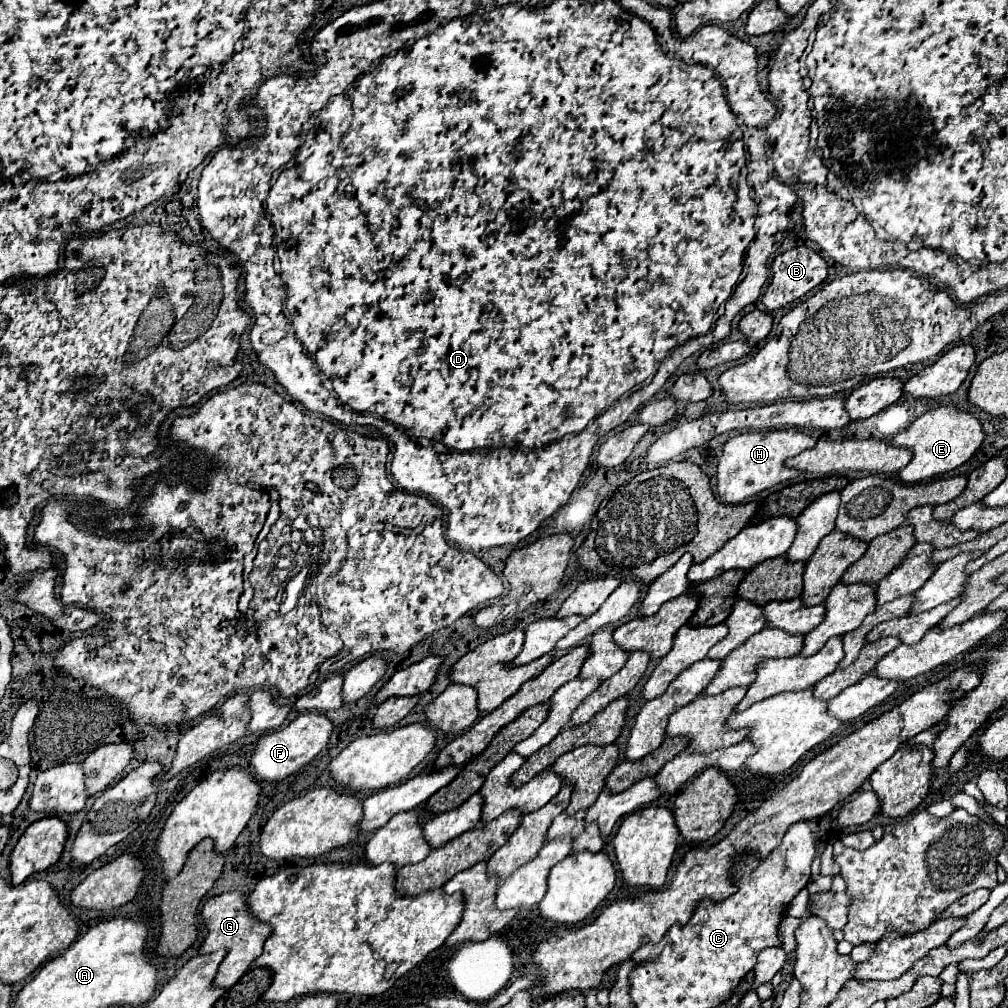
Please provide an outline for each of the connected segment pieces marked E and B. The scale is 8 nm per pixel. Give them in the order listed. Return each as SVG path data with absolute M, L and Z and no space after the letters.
M941 405L937 409L929 409L919 419L915 419L905 431L897 433L891 439L891 445L907 447L913 451L911 463L901 471L897 471L897 475L903 483L919 483L919 481L935 479L969 461L979 449L979 445L983 443L983 439L985 439L985 433L983 433L981 421L969 411L959 411L953 405L949 407Z
M795 247L795 249L789 249L789 251L777 255L775 261L773 261L771 271L773 271L773 279L767 285L767 291L763 295L763 305L769 311L793 303L795 299L807 295L811 289L815 289L817 285L821 285L827 279L825 259L819 253L815 253L813 249L809 249L809 247Z

